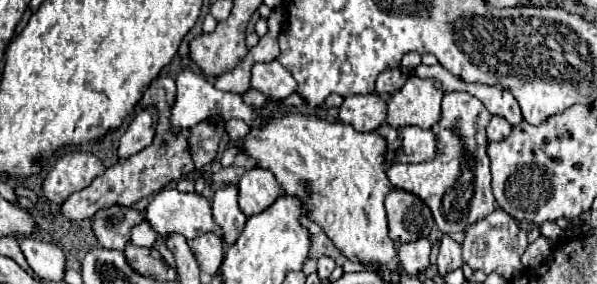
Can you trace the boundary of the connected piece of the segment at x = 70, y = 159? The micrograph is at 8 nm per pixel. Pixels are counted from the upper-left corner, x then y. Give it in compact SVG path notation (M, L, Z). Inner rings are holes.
M69 151L55 161L43 179L43 197L53 205L63 205L69 195L89 187L89 183L105 173L99 157L85 151Z

